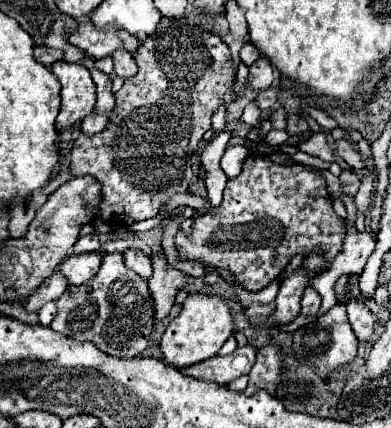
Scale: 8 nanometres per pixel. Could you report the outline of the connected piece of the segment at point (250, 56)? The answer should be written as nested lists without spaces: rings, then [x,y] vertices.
[[[246,43],[246,45],[242,47],[242,51],[240,51],[240,61],[242,61],[246,67],[252,67],[258,59],[260,59],[258,49],[256,49],[252,43]]]

